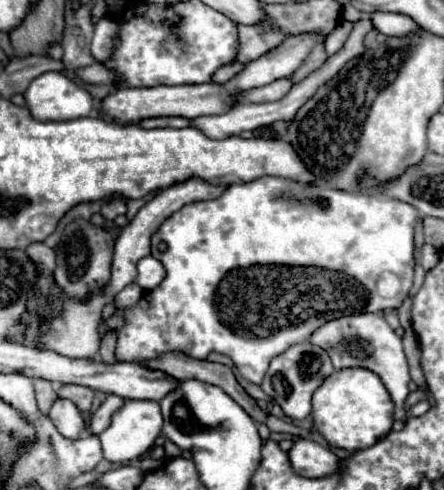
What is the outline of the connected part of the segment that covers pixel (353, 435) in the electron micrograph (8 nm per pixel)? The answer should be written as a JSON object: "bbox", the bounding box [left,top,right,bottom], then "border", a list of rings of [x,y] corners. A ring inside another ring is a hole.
{"bbox":[313,369,393,451],"border":[[[341,369],[329,375],[313,393],[313,425],[331,447],[361,451],[391,431],[393,401],[381,379],[369,369]]]}

